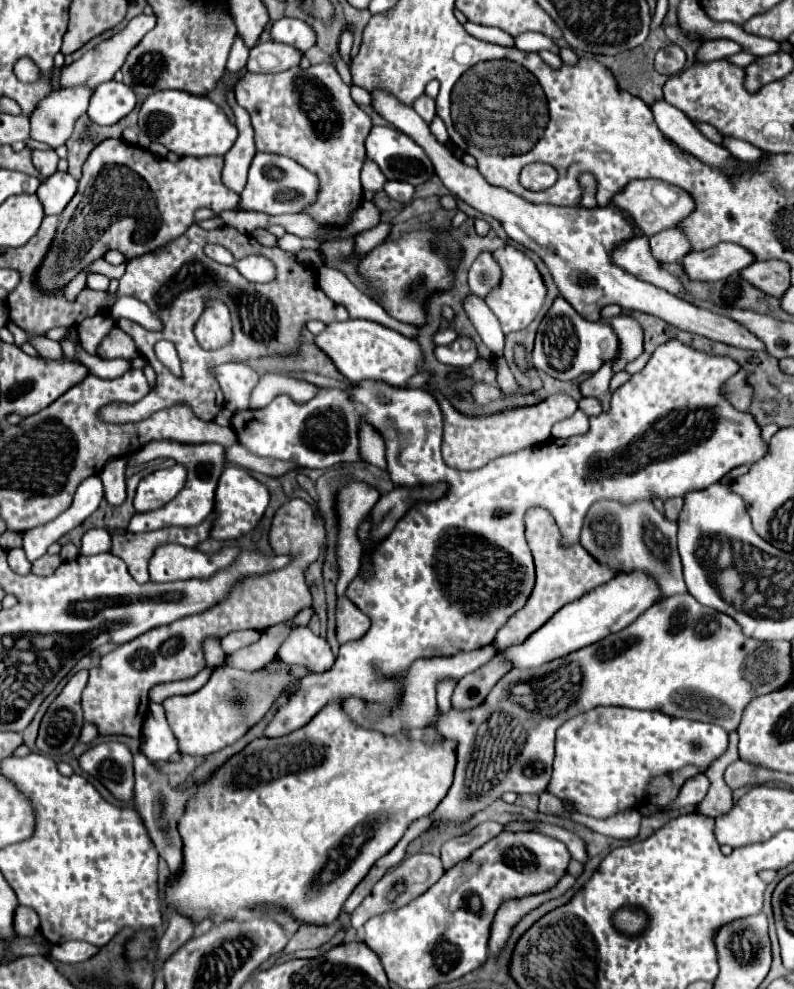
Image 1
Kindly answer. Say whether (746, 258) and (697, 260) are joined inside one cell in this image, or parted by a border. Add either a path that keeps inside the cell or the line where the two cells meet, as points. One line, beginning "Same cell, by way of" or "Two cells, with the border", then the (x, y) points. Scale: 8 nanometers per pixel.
Same cell, by way of (699, 262)

